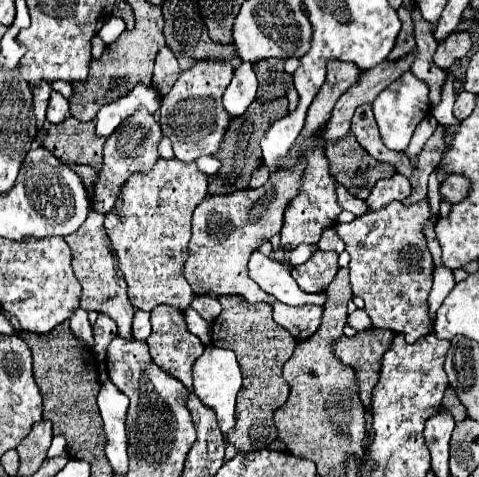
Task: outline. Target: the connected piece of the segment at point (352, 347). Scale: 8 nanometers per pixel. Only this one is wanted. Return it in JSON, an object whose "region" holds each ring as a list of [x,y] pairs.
{"region":[[[371,328],[371,330],[365,330],[365,332],[357,332],[353,338],[347,338],[347,336],[341,336],[335,344],[333,344],[333,354],[345,364],[345,366],[351,366],[353,370],[357,370],[357,388],[361,392],[361,404],[365,406],[365,420],[367,420],[367,440],[365,440],[365,446],[369,446],[369,442],[373,442],[373,428],[371,428],[371,392],[379,380],[379,370],[381,370],[381,358],[385,354],[385,350],[389,350],[391,342],[393,342],[393,332],[391,330],[379,330],[379,328]]]}

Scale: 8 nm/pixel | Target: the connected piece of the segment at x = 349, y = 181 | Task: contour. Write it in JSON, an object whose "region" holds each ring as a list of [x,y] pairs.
{"region":[[[351,132],[327,144],[327,158],[331,162],[331,176],[361,200],[367,200],[377,180],[395,174],[393,166],[371,158]]]}

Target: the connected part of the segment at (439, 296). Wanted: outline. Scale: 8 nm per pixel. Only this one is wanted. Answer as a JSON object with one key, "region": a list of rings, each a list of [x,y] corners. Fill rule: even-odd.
{"region":[[[435,268],[433,272],[433,288],[429,292],[429,318],[431,322],[435,322],[435,314],[443,302],[443,298],[453,290],[455,286],[455,280],[453,280],[453,272],[451,270],[441,270],[441,268]]]}

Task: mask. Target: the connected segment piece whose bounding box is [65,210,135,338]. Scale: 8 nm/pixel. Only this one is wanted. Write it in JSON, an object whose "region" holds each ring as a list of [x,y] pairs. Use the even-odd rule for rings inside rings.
{"region":[[[89,210],[87,222],[77,232],[65,236],[65,242],[69,244],[71,254],[73,254],[73,262],[71,262],[73,272],[79,280],[79,284],[83,286],[81,308],[87,310],[87,312],[93,310],[93,312],[107,314],[117,324],[117,336],[133,338],[131,336],[131,320],[133,320],[135,312],[133,312],[133,306],[129,304],[129,298],[127,298],[125,278],[123,278],[121,270],[117,268],[117,256],[111,250],[111,242],[105,234],[103,218],[105,218],[103,214],[99,214],[95,210]]]}

